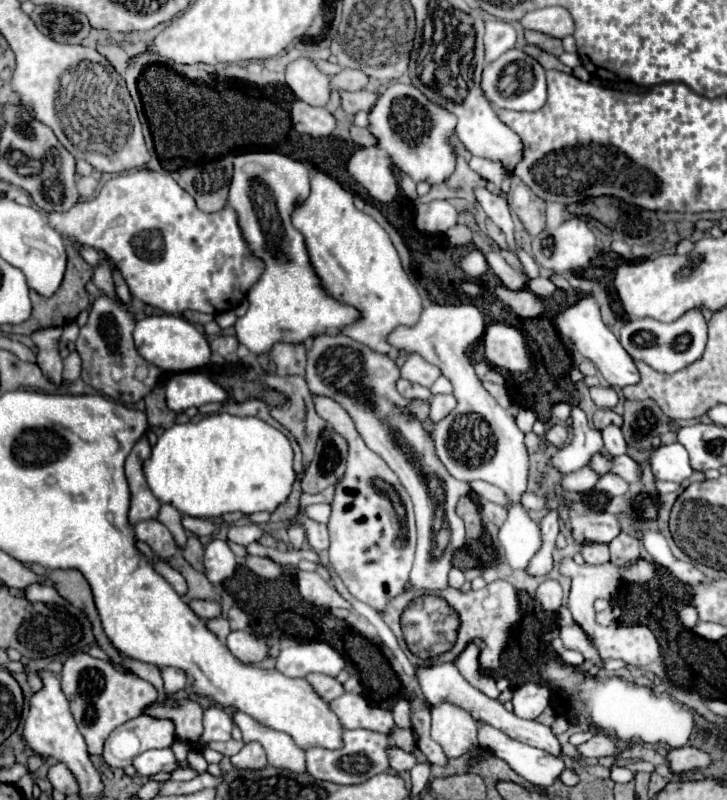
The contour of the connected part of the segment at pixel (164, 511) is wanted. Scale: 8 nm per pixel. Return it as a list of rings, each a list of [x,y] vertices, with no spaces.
[[[162,504],[160,506],[160,512],[158,512],[158,520],[172,532],[176,544],[182,548],[186,544],[186,532],[182,528],[182,522],[180,522],[180,512],[176,508],[172,508],[170,504]]]

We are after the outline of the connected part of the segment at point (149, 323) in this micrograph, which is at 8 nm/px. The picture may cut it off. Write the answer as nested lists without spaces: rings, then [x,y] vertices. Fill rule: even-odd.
[[[158,314],[158,316],[146,316],[142,320],[136,320],[132,338],[134,338],[138,354],[164,372],[188,372],[210,362],[210,346],[204,334],[198,332],[182,316]]]

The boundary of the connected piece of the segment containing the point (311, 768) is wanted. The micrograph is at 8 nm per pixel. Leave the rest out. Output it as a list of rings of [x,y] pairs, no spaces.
[[[360,728],[344,730],[342,742],[344,744],[338,750],[326,750],[326,748],[306,750],[306,770],[316,780],[328,780],[328,782],[336,782],[336,784],[360,784],[360,782],[384,772],[390,766],[388,756],[386,756],[388,746],[398,746],[406,752],[412,752],[412,748],[416,746],[412,730],[404,730],[404,728],[394,728],[394,732],[390,736],[370,732],[370,730],[360,730]]]

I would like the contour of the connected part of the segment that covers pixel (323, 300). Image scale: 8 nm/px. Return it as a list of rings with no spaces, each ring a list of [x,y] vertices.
[[[248,152],[248,154],[238,154],[233,160],[228,206],[238,214],[238,226],[242,230],[242,238],[246,240],[250,254],[264,262],[262,276],[248,290],[248,312],[242,318],[238,318],[234,326],[238,342],[242,342],[254,354],[268,354],[272,346],[278,342],[302,344],[308,338],[316,336],[338,336],[342,328],[360,320],[358,308],[336,300],[324,290],[310,262],[304,236],[290,222],[296,204],[304,202],[310,194],[310,176],[312,176],[310,164],[292,160],[278,152]]]

